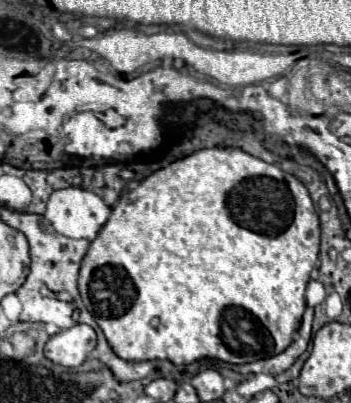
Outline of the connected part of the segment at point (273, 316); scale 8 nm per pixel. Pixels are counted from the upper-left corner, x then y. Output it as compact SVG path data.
M213 147L199 149L191 155L169 163L167 167L157 169L139 185L111 207L111 215L103 229L97 233L95 241L89 245L81 269L79 269L79 293L95 317L97 325L103 329L107 341L115 353L127 361L149 361L149 359L169 359L175 365L187 365L197 359L221 359L227 363L251 363L271 355L281 353L291 345L293 333L299 329L299 321L305 311L305 287L311 271L319 263L319 217L309 197L307 187L291 173L285 173L277 165L265 163L259 157L253 157L237 147Z

